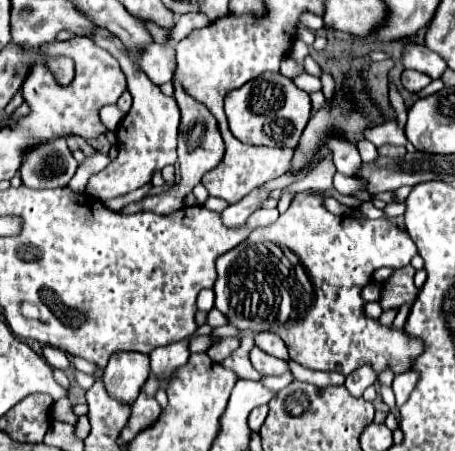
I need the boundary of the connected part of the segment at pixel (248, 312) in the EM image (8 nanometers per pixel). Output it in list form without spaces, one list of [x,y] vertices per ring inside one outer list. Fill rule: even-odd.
[[[299,192],[295,194],[289,210],[281,214],[275,224],[253,230],[245,242],[217,258],[217,280],[213,288],[215,308],[225,314],[225,318],[237,330],[275,332],[285,342],[291,360],[309,370],[337,370],[341,374],[351,374],[353,370],[369,364],[377,376],[385,370],[391,370],[395,376],[399,376],[411,370],[413,362],[425,352],[425,342],[405,332],[405,328],[395,328],[393,324],[383,326],[379,324],[379,320],[367,318],[363,310],[365,300],[361,296],[361,290],[371,282],[371,276],[377,268],[403,268],[415,254],[417,248],[409,234],[405,234],[391,222],[357,222],[351,216],[335,216],[325,208],[325,198],[319,192]],[[269,244],[277,244],[285,254],[269,254]],[[281,292],[289,296],[289,304],[285,306],[285,314],[281,314],[279,318]]]

